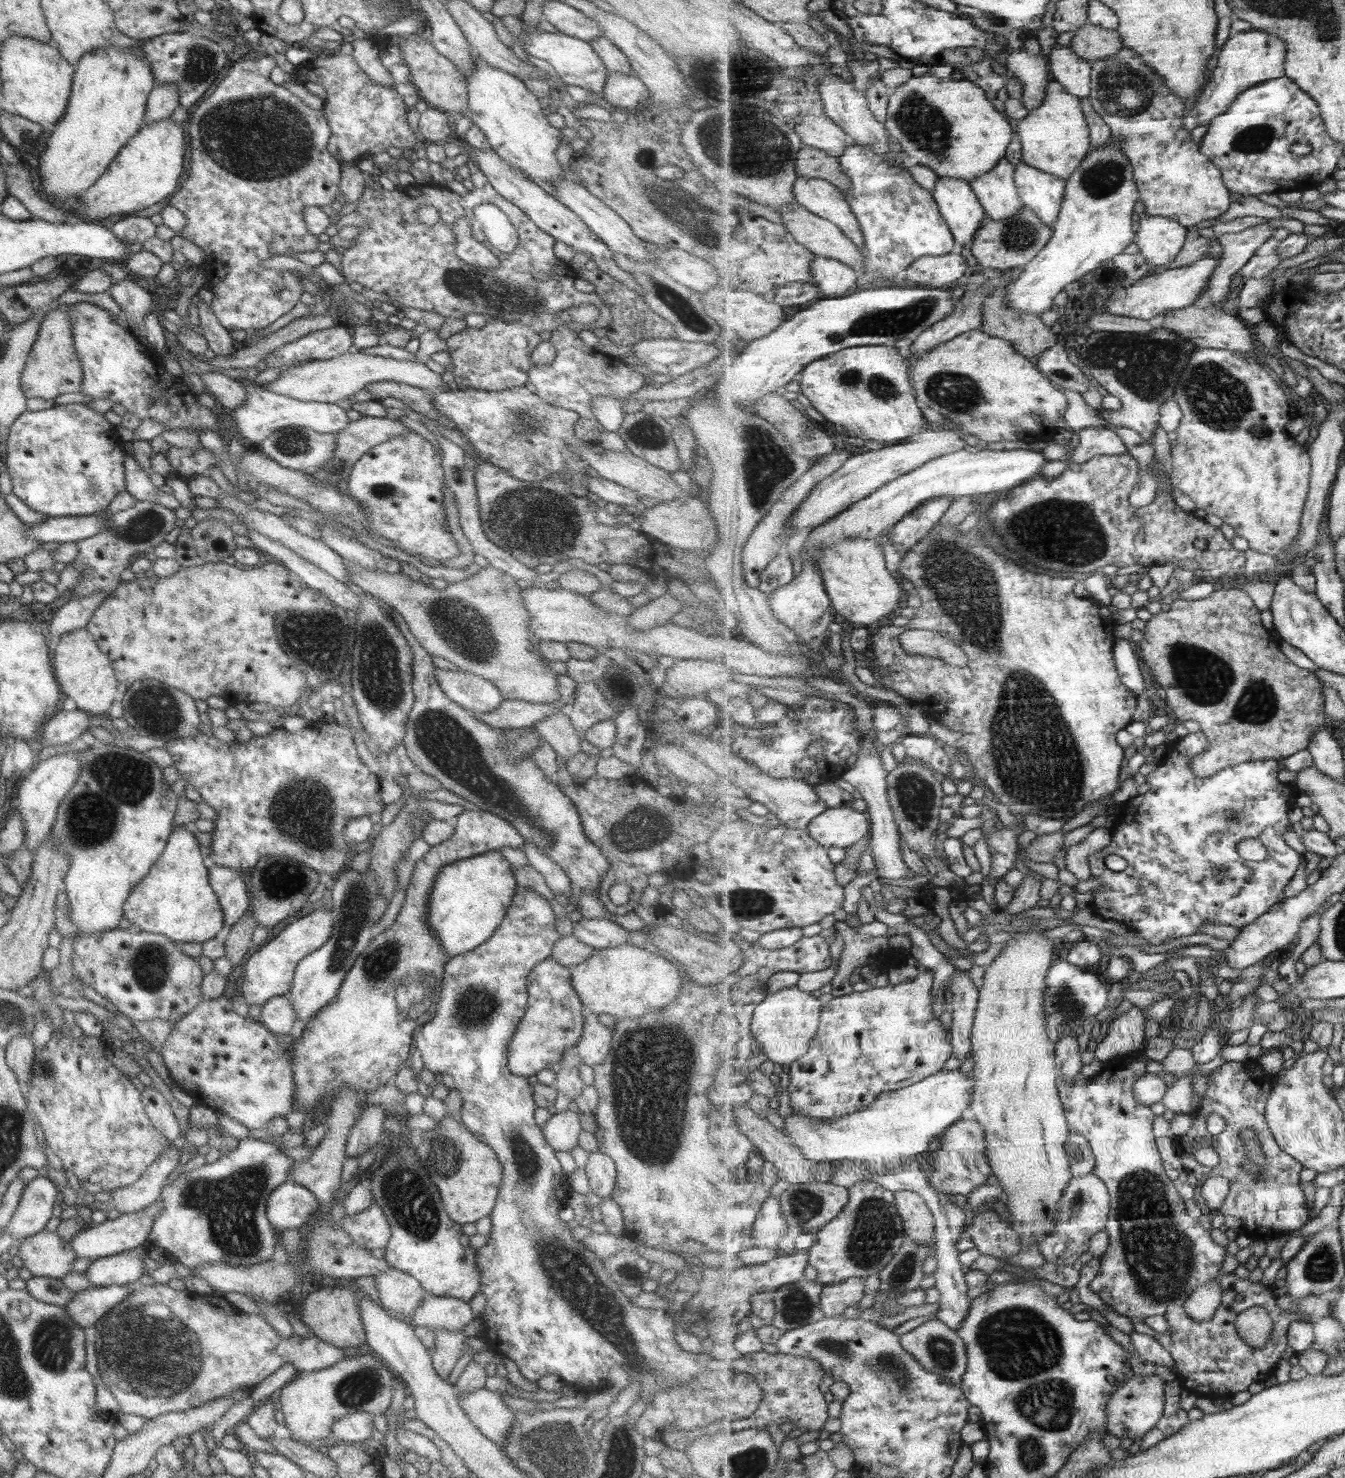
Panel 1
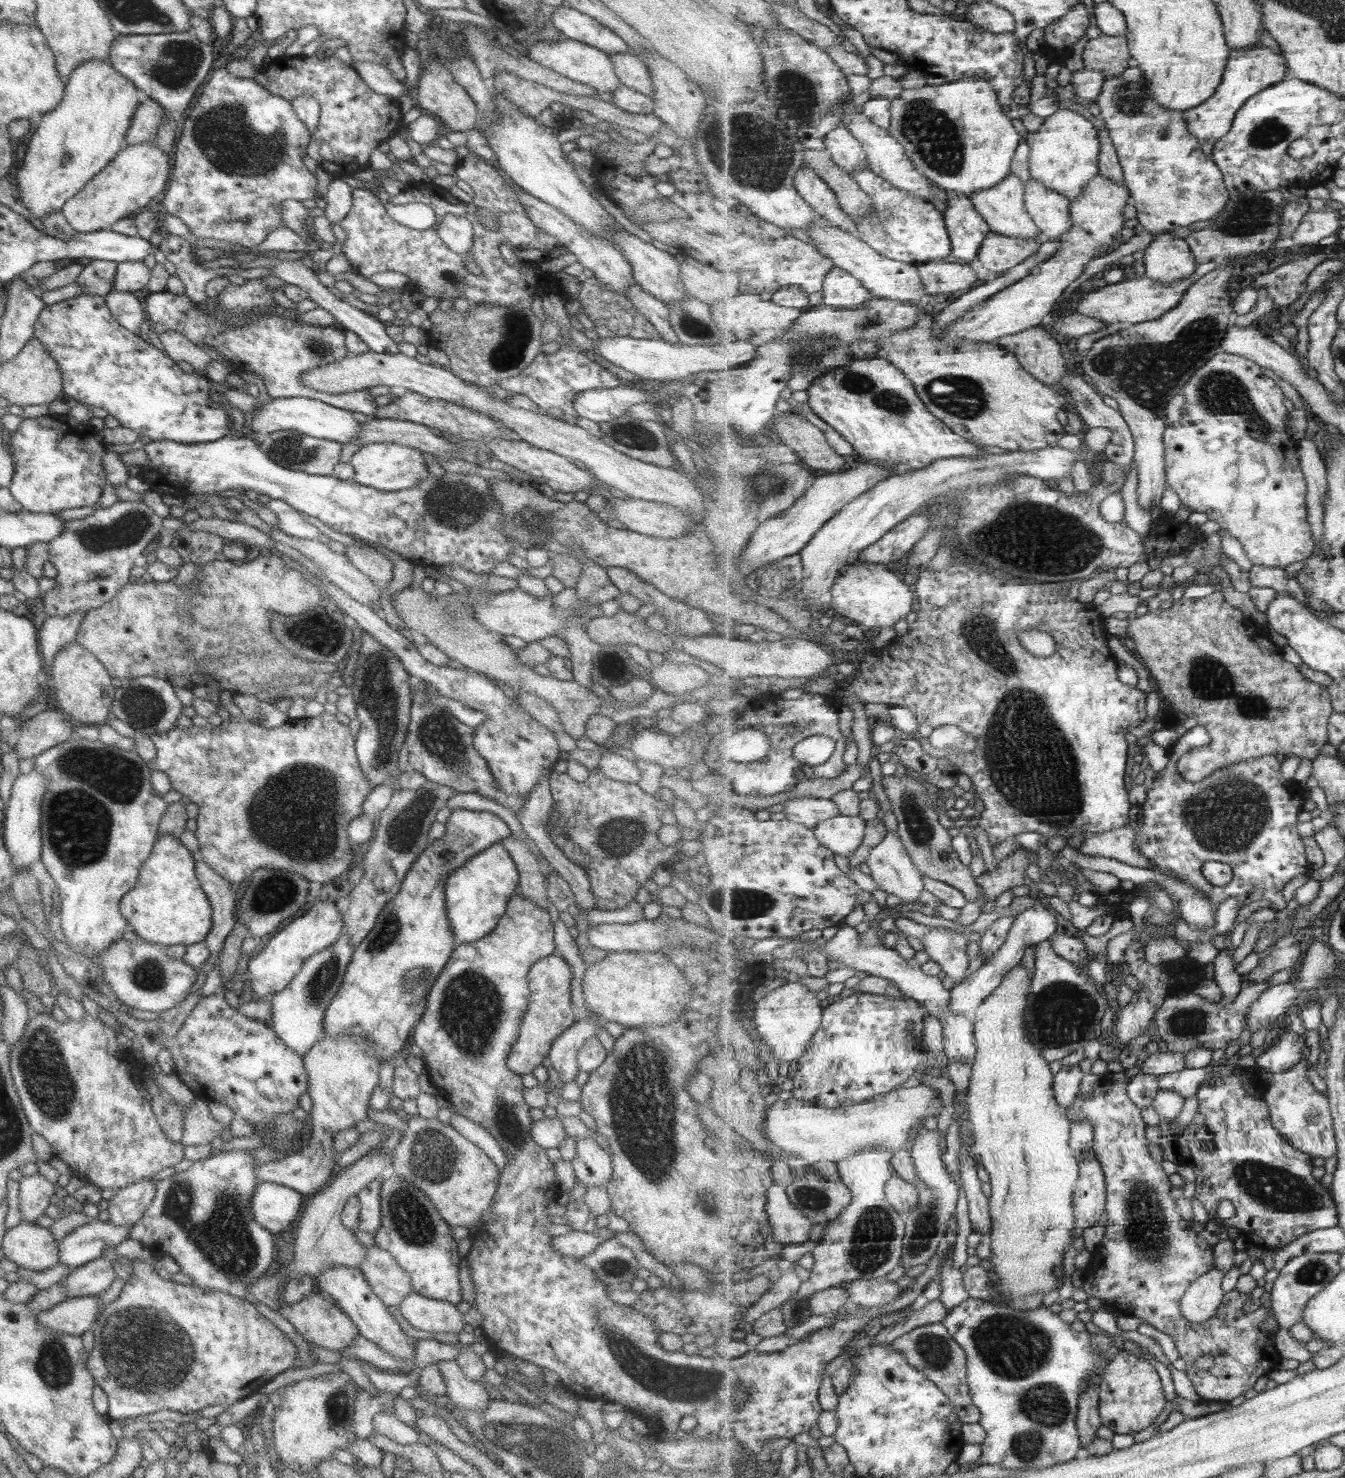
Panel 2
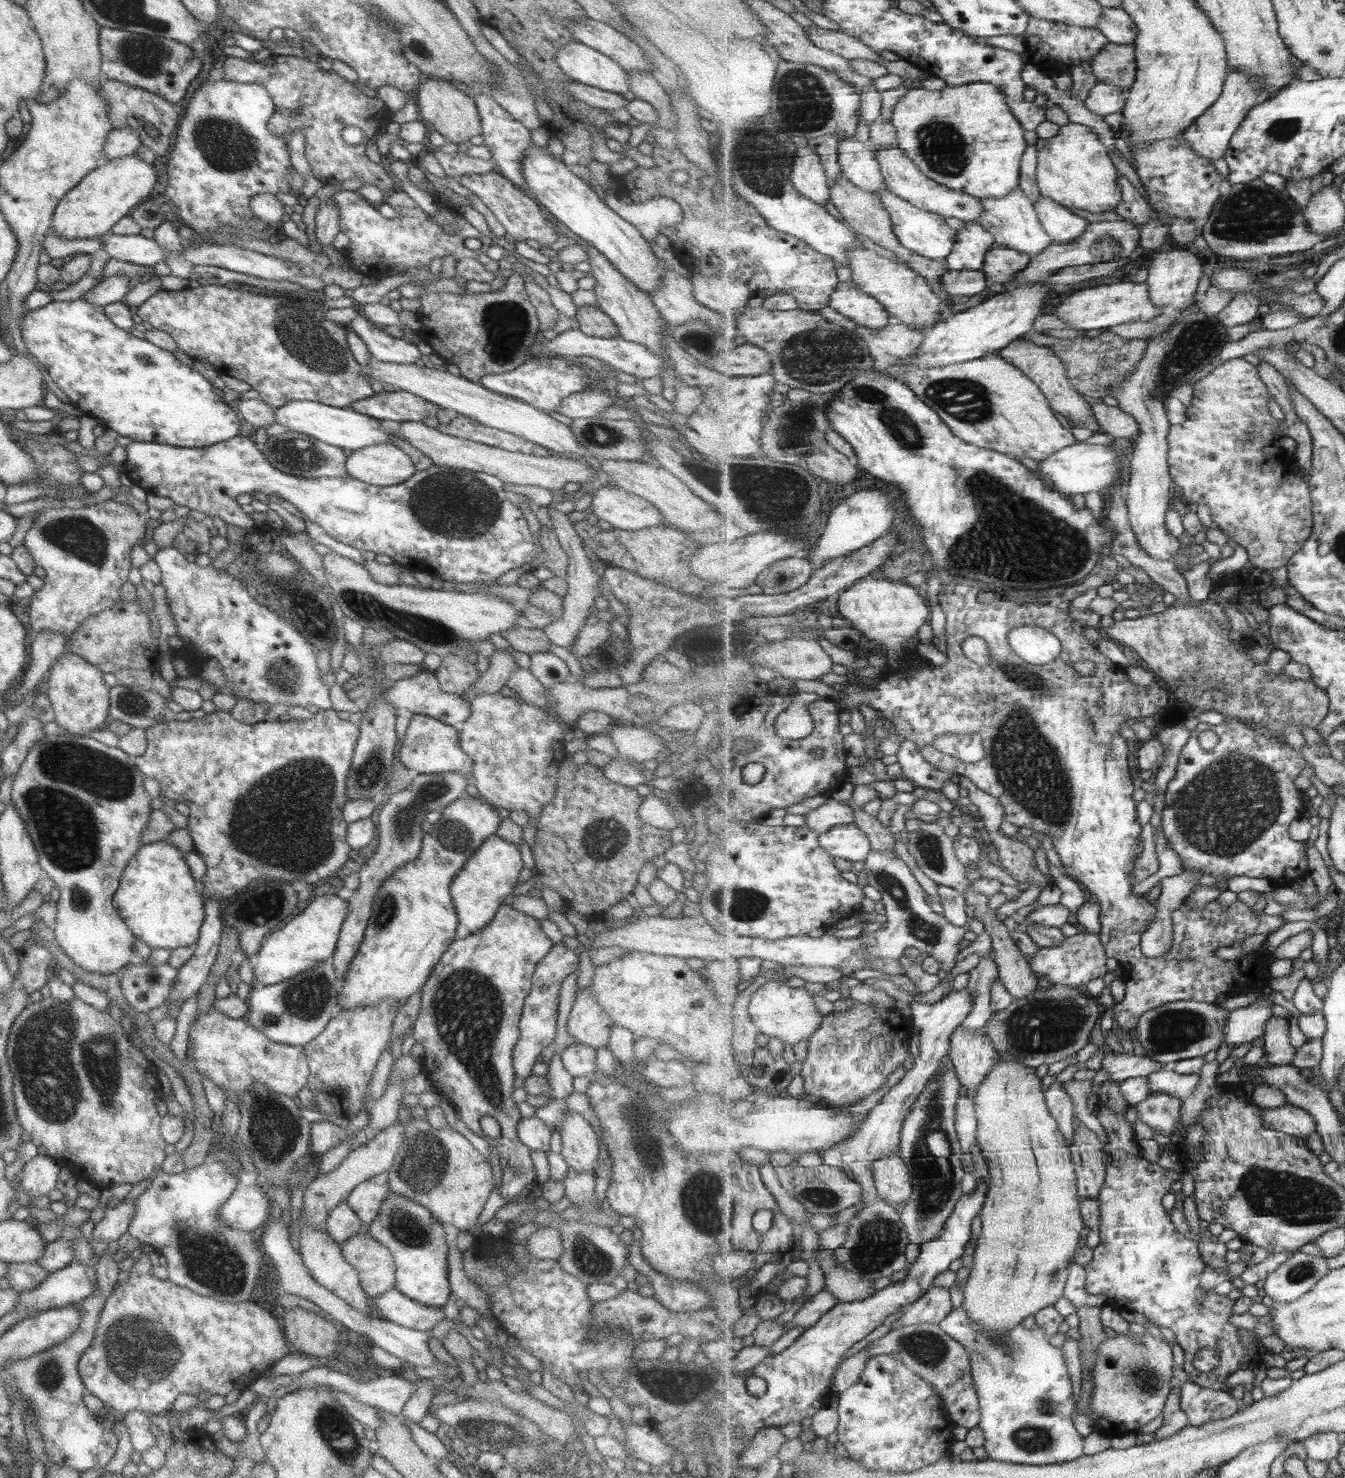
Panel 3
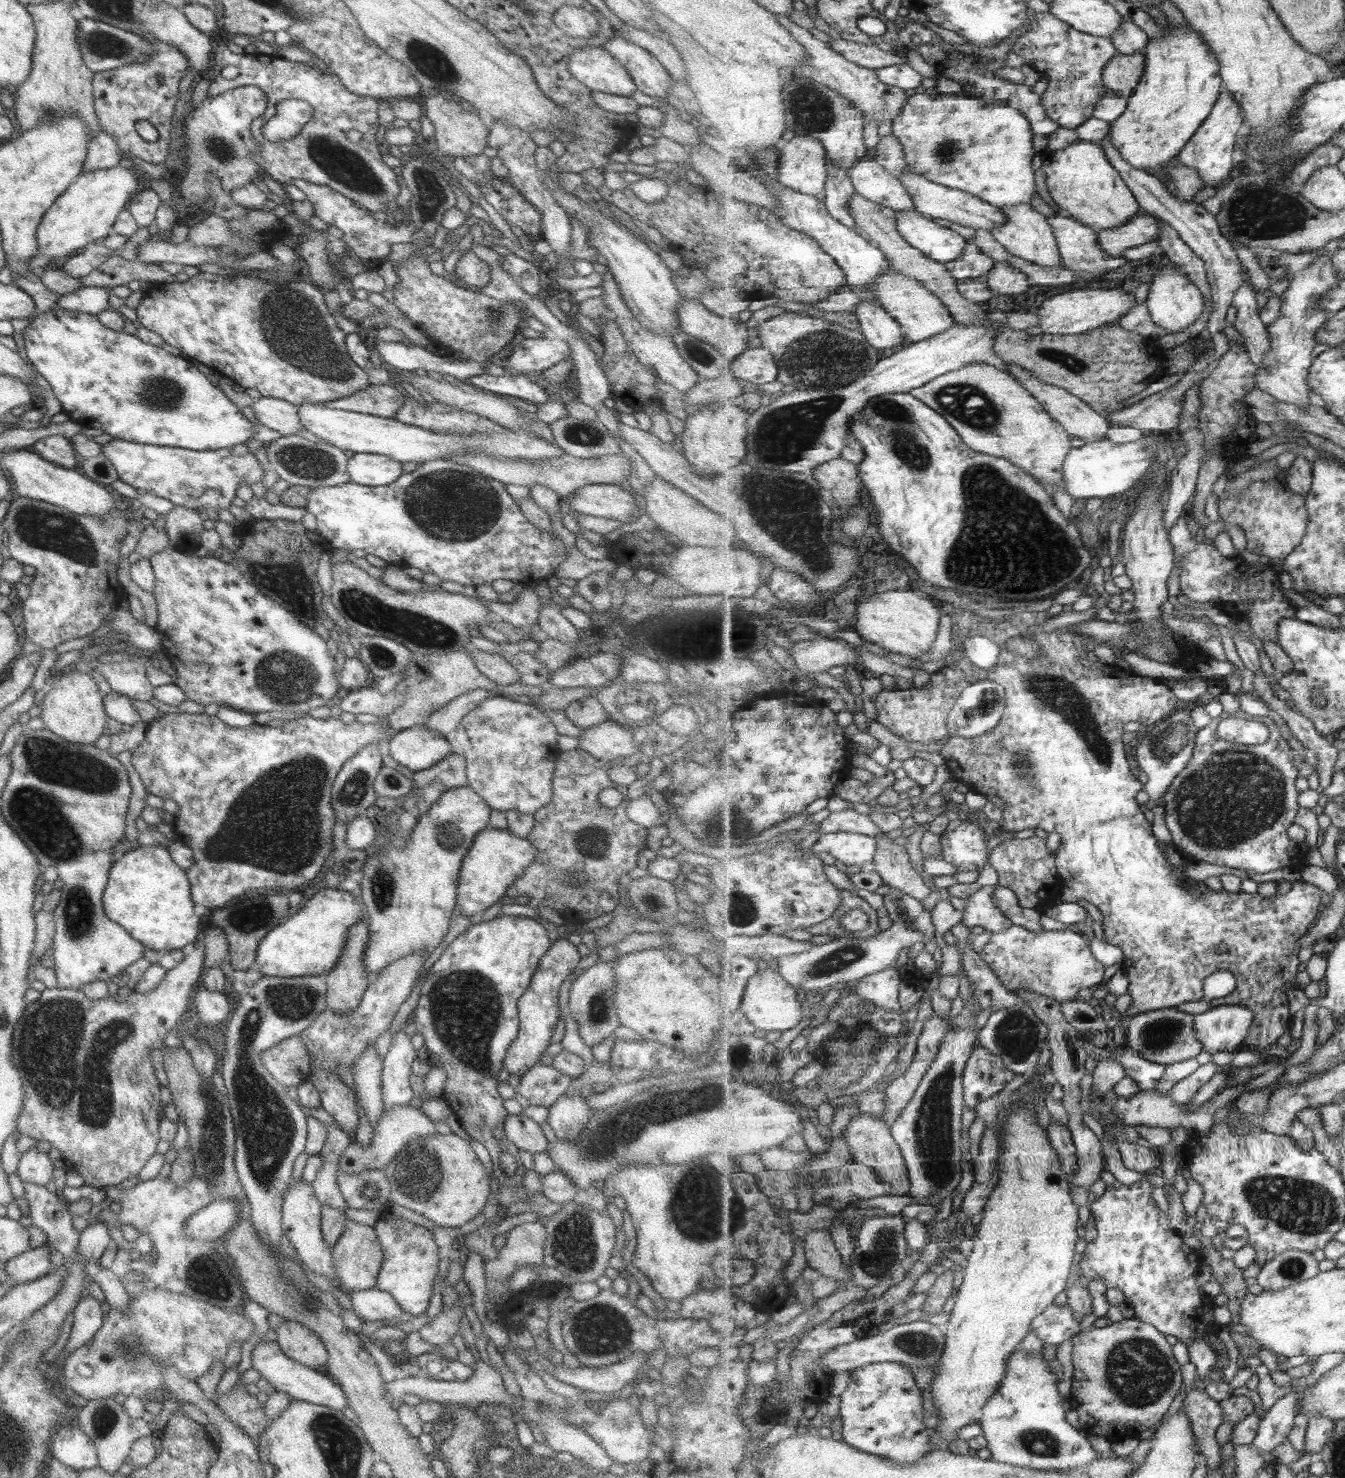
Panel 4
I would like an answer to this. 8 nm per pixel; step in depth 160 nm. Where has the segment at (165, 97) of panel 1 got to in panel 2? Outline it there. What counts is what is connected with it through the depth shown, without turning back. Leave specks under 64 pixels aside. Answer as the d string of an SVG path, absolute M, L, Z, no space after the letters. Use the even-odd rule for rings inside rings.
M141 97L124 136L126 146L155 140L155 132L161 125L164 112L166 110L152 98Z

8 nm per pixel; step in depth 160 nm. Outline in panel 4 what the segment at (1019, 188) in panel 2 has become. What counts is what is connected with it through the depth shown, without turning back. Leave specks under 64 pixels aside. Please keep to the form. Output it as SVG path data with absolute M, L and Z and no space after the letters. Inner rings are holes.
M1031 203L1018 204L1014 207L1001 208L1006 213L1006 223L992 228L993 237L1013 256L1027 260L1039 266L1055 268L1063 266L1063 258L1055 230L1050 225L1048 218L1038 209L1033 208Z

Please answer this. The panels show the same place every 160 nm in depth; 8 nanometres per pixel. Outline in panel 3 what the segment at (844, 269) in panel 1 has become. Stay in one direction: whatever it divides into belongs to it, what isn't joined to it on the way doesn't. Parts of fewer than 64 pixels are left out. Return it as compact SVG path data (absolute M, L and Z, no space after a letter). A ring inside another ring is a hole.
M852 279L839 282L831 298L830 307L851 321L875 330L895 322L885 306L873 296L863 292Z

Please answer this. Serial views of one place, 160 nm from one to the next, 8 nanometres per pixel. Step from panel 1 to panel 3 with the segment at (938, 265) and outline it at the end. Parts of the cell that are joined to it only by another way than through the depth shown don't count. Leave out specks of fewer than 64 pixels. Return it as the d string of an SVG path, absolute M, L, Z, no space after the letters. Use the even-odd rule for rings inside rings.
M948 270L943 274L942 287L949 295L975 296L987 290L987 278L982 270Z

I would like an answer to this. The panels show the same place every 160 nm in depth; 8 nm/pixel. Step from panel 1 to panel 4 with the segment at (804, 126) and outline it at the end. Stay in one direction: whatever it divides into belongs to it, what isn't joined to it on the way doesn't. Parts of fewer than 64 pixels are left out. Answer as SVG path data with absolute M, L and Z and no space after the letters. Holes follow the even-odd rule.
M864 156L848 172L856 192L869 200L896 211L916 211L914 198L907 187L873 157Z

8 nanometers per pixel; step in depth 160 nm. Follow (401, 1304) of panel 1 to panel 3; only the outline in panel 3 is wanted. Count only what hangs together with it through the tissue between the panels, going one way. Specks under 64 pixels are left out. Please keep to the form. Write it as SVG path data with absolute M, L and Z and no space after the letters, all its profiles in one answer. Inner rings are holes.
M364 1229L339 1245L343 1260L355 1270L359 1286L368 1297L394 1288L395 1270L390 1252L371 1239Z

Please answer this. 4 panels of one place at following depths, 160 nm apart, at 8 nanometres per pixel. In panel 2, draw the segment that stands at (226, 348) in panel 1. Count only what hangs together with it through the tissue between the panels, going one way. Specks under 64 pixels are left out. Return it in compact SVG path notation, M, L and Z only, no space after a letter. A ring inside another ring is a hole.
M162 231L161 241L156 250L159 250L167 262L173 264L175 276L185 287L184 294L195 303L208 303L210 299L204 292L204 287L211 279L222 275L236 275L243 280L255 280L269 277L271 273L265 268L251 268L246 270L232 268L201 268L193 256L193 249L186 240Z

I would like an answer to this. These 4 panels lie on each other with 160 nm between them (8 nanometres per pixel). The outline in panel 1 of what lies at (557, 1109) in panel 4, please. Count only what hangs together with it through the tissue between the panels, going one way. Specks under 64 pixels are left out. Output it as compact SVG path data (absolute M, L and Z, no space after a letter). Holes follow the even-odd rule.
M588 1152L588 1159L583 1168L588 1189L593 1195L601 1199L609 1197L616 1179L614 1162L600 1152Z

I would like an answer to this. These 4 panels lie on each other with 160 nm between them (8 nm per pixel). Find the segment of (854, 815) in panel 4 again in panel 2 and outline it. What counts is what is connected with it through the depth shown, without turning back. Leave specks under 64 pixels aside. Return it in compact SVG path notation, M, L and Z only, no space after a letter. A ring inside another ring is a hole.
M791 798L784 804L785 818L814 829L819 822L841 815L839 806L833 800L821 798Z

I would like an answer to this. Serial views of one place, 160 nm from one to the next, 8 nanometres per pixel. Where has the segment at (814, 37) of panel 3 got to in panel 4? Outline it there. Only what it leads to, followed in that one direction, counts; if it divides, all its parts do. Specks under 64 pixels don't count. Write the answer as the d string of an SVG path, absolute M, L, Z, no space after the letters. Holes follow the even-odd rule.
M835 38L831 40L830 47L842 54L847 60L863 66L863 68L870 68L878 71L880 68L887 68L893 65L906 63L903 54L893 54L893 51L881 50L875 46L855 43L845 38Z

